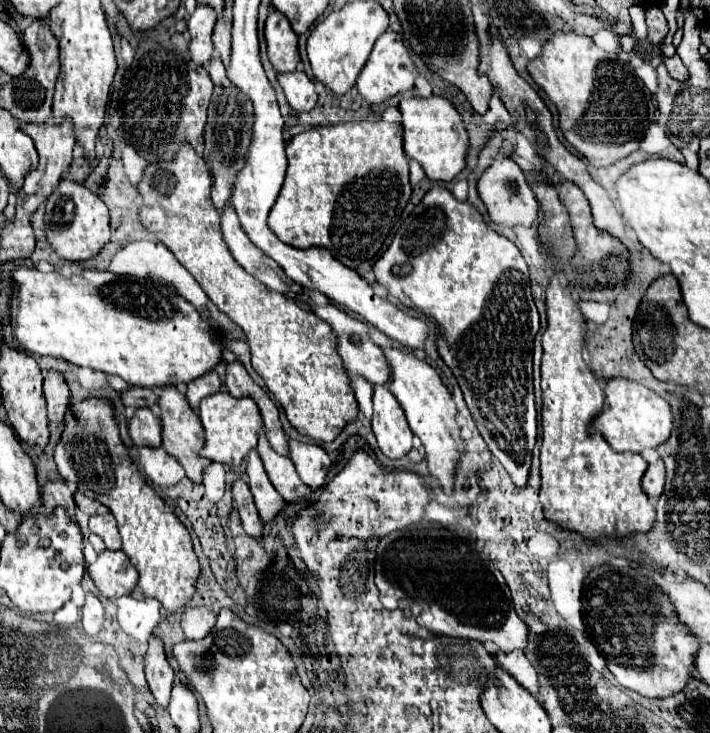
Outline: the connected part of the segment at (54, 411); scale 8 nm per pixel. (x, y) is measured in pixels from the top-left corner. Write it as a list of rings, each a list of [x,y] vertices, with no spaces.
[[[49,371],[43,391],[45,391],[45,399],[47,399],[49,423],[61,423],[65,417],[65,411],[69,407],[69,387],[67,387],[63,375],[57,371]]]

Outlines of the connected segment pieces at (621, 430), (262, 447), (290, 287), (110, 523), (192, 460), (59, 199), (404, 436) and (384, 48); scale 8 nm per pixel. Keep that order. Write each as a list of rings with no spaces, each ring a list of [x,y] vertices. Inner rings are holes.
[[[615,377],[607,381],[605,405],[603,411],[597,415],[597,419],[593,421],[593,429],[605,437],[611,449],[641,453],[647,447],[659,447],[663,441],[669,439],[671,427],[673,427],[673,411],[663,397],[647,389],[645,385],[629,379]]]
[[[261,433],[259,435],[259,445],[257,453],[265,465],[265,471],[269,475],[269,481],[273,487],[281,493],[285,501],[299,501],[299,499],[309,499],[311,489],[299,481],[299,475],[295,473],[295,465],[287,455],[279,455],[271,449],[267,437]]]
[[[227,203],[221,209],[221,231],[223,231],[223,239],[233,255],[233,259],[253,277],[257,277],[263,285],[267,285],[269,289],[277,291],[277,293],[299,293],[301,287],[291,281],[283,269],[271,261],[267,255],[261,253],[259,247],[251,245],[251,241],[247,239],[247,235],[243,233],[237,213],[231,207],[231,203]]]
[[[107,513],[107,515],[91,515],[89,517],[89,529],[105,541],[107,549],[111,549],[111,551],[121,549],[121,537],[119,537],[119,531],[117,531],[115,517],[111,513]]]
[[[165,385],[161,387],[161,395],[159,395],[159,401],[157,401],[159,409],[161,409],[161,425],[163,425],[163,449],[173,455],[181,467],[185,469],[187,477],[195,483],[201,483],[201,475],[203,475],[203,469],[211,463],[203,457],[199,457],[199,451],[205,443],[205,435],[203,435],[203,427],[201,427],[201,421],[197,417],[197,413],[191,409],[191,405],[187,405],[187,399],[183,393],[179,393],[175,389],[175,385]]]
[[[63,177],[55,191],[47,197],[45,235],[61,259],[67,261],[91,259],[109,241],[109,209],[97,193],[89,191],[85,185],[77,181]]]
[[[373,385],[373,433],[379,449],[389,459],[403,457],[413,447],[413,433],[399,401],[385,385]]]
[[[385,31],[383,37],[379,37],[379,41],[375,41],[371,57],[367,59],[365,67],[361,69],[355,87],[359,89],[359,95],[367,103],[383,103],[387,97],[391,97],[399,91],[411,89],[415,77],[417,77],[417,69],[411,61],[407,47],[403,45],[402,35],[395,31]]]

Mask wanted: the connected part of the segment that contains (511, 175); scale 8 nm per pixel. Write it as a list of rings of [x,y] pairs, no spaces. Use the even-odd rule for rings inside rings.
[[[509,157],[495,159],[483,171],[483,175],[481,175],[479,183],[477,183],[477,191],[479,191],[481,199],[483,199],[483,203],[487,205],[487,211],[491,215],[491,219],[497,221],[497,223],[503,223],[503,225],[509,225],[509,227],[515,227],[515,225],[523,223],[523,225],[529,225],[531,227],[539,219],[539,203],[535,199],[531,187],[527,185],[525,173]]]

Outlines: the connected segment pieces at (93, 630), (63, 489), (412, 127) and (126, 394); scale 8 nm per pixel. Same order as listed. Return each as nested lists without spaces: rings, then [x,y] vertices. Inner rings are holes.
[[[87,595],[87,603],[83,605],[83,629],[87,635],[97,635],[103,627],[103,605],[95,595]]]
[[[45,483],[45,487],[41,489],[41,497],[43,497],[45,513],[51,513],[51,509],[57,509],[57,507],[63,507],[67,511],[67,515],[75,521],[73,493],[65,483]]]
[[[443,95],[431,97],[403,97],[399,103],[403,115],[403,149],[407,157],[415,159],[429,179],[451,181],[465,169],[465,151],[469,135],[457,107]]]
[[[129,387],[121,393],[121,401],[125,407],[151,407],[157,401],[157,395],[147,387]]]

